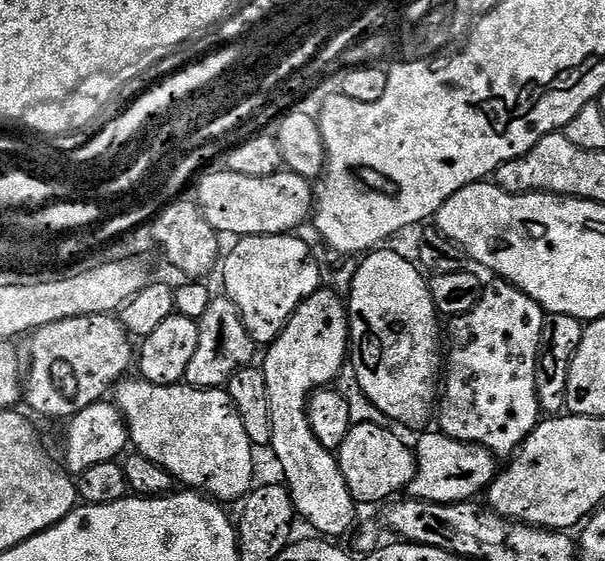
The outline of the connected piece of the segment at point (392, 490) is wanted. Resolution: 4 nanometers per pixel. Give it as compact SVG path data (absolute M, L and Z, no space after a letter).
M359 421L351 424L348 435L344 439L344 443L336 450L336 456L340 463L340 471L344 471L344 483L348 483L348 491L354 496L355 502L366 505L374 505L377 501L381 503L389 502L391 499L397 498L398 493L405 490L411 483L418 466L418 458L415 450L410 449L393 433L393 428L387 427L382 423L373 421Z

